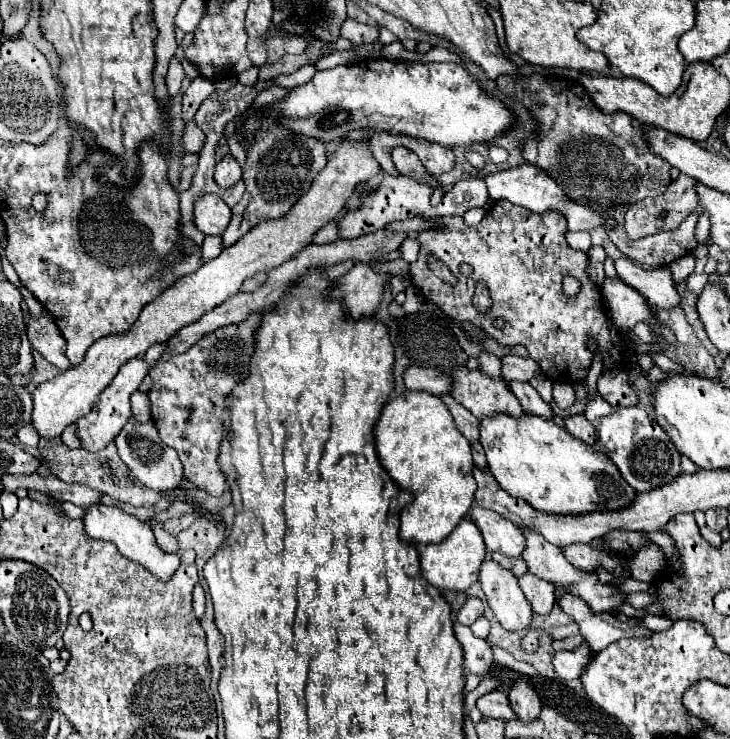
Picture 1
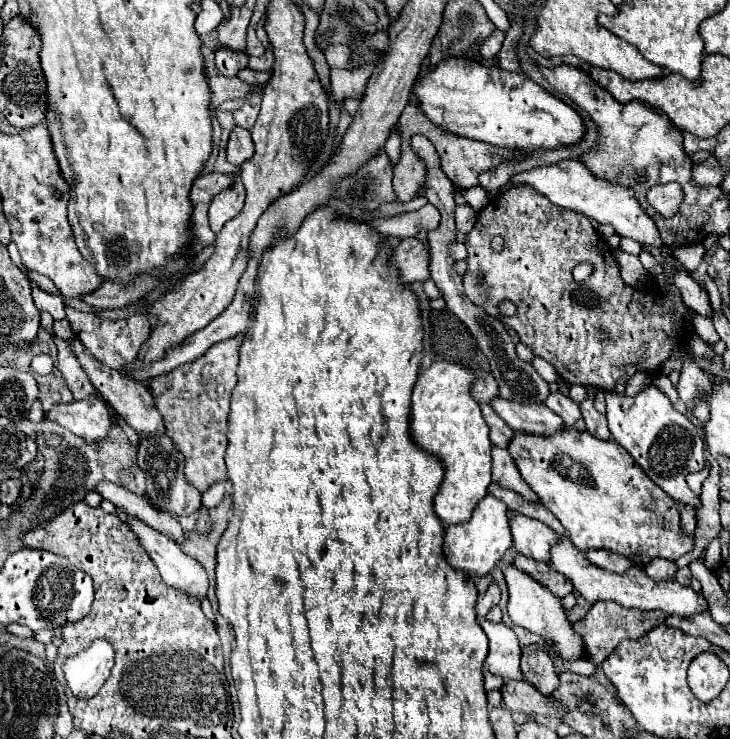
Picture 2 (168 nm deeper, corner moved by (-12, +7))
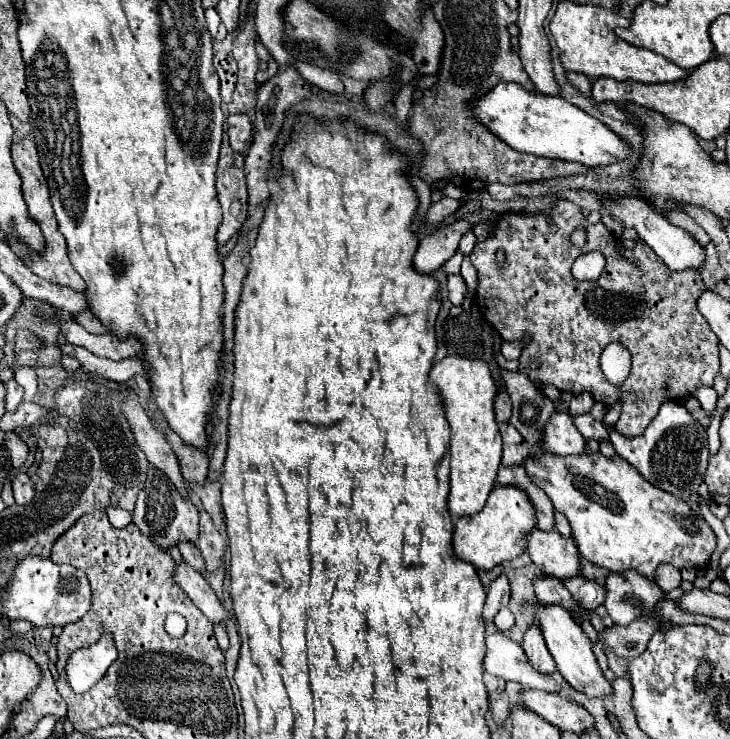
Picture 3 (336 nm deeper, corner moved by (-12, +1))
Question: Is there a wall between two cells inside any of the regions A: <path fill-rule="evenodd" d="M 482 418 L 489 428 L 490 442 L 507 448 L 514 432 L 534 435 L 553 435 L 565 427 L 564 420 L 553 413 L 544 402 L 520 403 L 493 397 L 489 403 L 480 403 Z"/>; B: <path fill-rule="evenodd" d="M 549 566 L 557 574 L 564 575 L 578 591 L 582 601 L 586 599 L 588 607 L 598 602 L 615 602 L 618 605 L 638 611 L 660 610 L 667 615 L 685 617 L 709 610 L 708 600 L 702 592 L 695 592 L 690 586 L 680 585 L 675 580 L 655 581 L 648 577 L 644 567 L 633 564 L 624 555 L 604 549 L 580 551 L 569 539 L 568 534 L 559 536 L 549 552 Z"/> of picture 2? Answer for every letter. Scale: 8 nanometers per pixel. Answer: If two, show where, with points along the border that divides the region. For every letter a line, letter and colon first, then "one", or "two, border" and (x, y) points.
A: two, border (489, 403), (492, 410), (515, 431)
B: two, border (585, 551), (584, 555), (595, 566), (619, 573), (633, 564)

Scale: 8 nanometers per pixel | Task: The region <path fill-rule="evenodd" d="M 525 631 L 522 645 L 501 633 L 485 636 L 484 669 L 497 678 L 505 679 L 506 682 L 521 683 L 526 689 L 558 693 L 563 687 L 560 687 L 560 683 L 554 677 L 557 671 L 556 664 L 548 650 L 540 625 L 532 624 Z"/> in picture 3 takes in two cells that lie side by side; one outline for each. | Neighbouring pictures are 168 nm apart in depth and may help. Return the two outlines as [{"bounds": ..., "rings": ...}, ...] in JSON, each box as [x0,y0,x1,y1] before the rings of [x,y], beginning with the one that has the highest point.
[{"bounds":[521,624,556,673],"rings":[[[532,624],[525,631],[521,646],[526,652],[529,662],[541,673],[556,673],[556,664],[548,650],[540,625]]]},{"bounds":[484,633,563,693],"rings":[[[501,633],[485,636],[484,669],[506,682],[521,683],[526,689],[558,693],[563,687],[554,674],[541,673],[529,662],[516,641]]]}]

